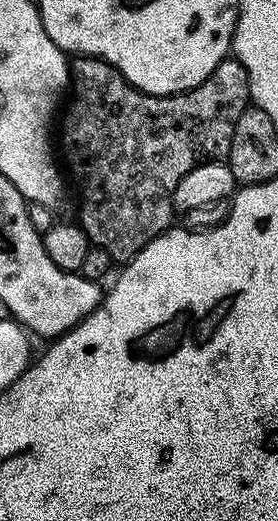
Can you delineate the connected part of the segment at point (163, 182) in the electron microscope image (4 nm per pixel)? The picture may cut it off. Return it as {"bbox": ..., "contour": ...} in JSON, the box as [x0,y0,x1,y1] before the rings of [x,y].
{"bbox":[64,57,250,265],"contour":[[[80,57],[75,61],[77,62],[74,63],[74,87],[76,83],[76,92],[73,93],[72,104],[69,105],[68,112],[64,115],[64,151],[68,154],[68,163],[72,166],[72,175],[76,178],[76,187],[80,190],[78,222],[95,246],[106,249],[106,253],[110,253],[117,264],[124,265],[127,264],[128,260],[134,258],[150,241],[154,241],[173,226],[174,208],[172,198],[178,189],[178,181],[182,181],[182,177],[186,177],[186,173],[190,173],[190,169],[194,169],[200,163],[227,160],[230,153],[230,141],[234,141],[234,125],[238,125],[238,117],[242,117],[244,110],[250,106],[248,74],[243,65],[240,64],[239,59],[228,57],[225,58],[223,63],[219,63],[210,73],[210,77],[206,77],[206,81],[202,81],[197,87],[192,87],[188,91],[179,91],[177,95],[151,95],[133,87],[121,75],[117,67],[111,67],[104,59]]]}

